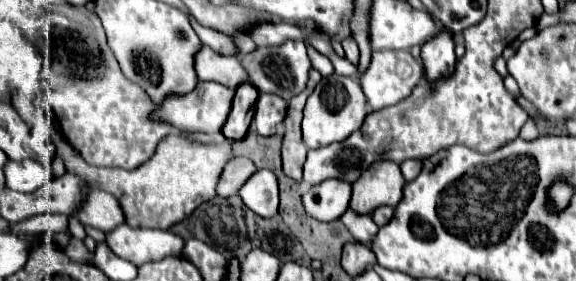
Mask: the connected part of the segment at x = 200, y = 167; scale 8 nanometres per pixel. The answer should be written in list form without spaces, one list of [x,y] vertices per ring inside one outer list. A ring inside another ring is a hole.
[[[53,123],[49,137],[53,139],[57,153],[63,157],[67,171],[83,175],[89,185],[109,191],[119,199],[127,225],[131,227],[169,229],[171,225],[187,219],[201,203],[217,195],[215,187],[219,183],[219,175],[229,161],[229,153],[215,143],[197,143],[183,135],[171,133],[159,143],[155,155],[137,169],[127,171],[117,167],[93,167],[87,165],[81,155],[61,137],[57,123]]]

